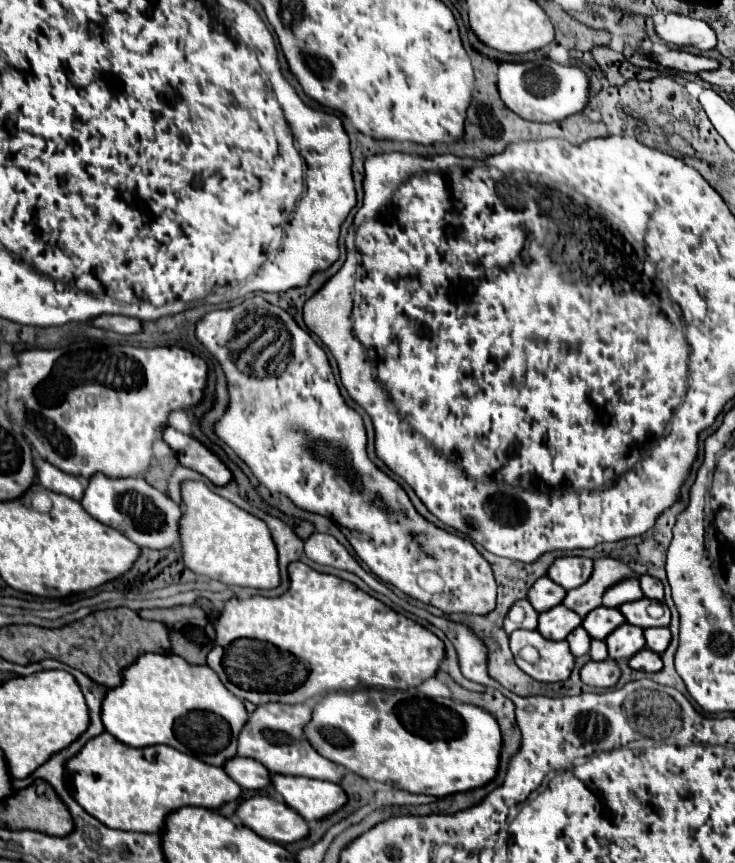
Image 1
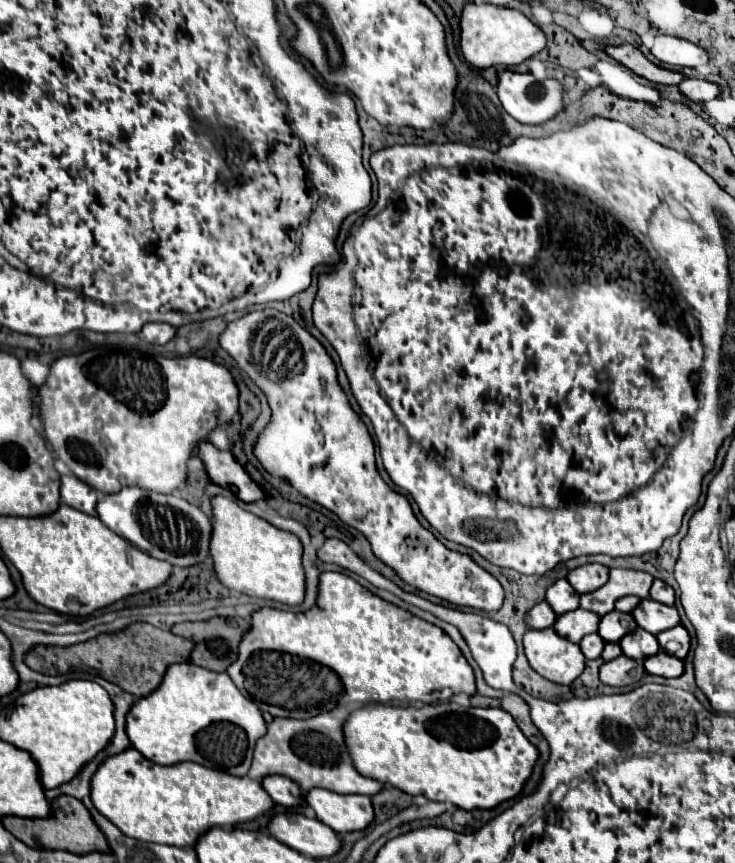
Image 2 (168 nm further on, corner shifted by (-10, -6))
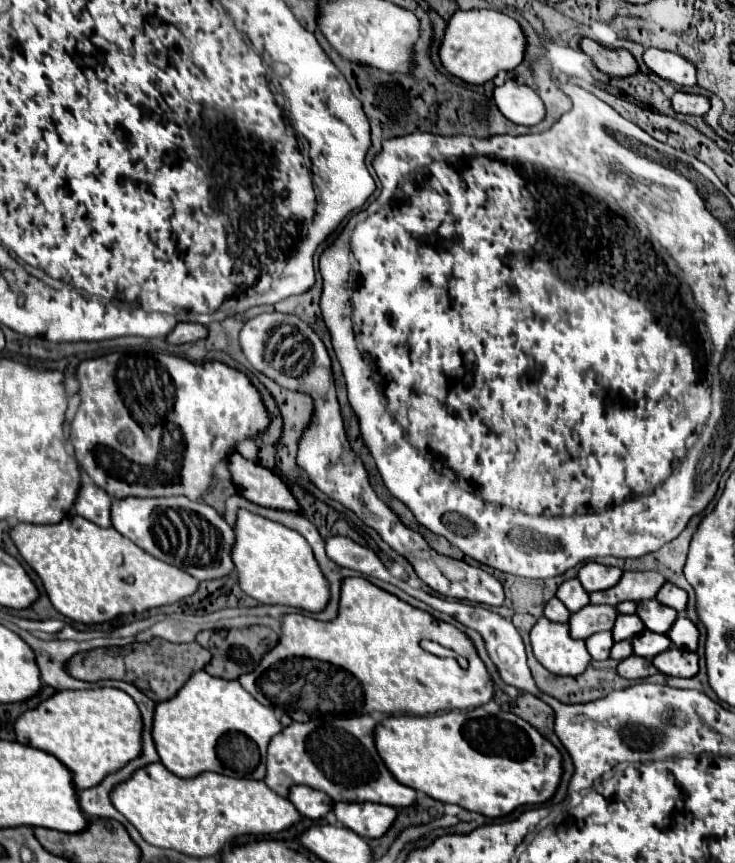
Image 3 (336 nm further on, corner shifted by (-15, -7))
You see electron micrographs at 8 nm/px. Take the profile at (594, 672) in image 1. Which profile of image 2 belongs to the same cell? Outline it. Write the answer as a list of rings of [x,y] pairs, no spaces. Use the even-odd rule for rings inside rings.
[[[618,656],[616,660],[604,662],[600,668],[600,680],[610,686],[628,686],[634,684],[640,676],[636,674],[638,662],[630,660],[628,656]]]

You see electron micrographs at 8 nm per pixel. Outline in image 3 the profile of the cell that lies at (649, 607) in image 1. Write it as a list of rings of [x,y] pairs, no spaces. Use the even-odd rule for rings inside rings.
[[[655,599],[637,603],[637,615],[645,623],[645,627],[651,629],[653,633],[667,633],[677,619],[675,609],[671,609],[667,605],[661,605]]]

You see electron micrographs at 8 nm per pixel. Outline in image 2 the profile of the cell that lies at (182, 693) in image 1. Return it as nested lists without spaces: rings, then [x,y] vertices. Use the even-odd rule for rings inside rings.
[[[186,662],[170,666],[160,688],[136,700],[126,718],[126,732],[132,746],[156,764],[196,762],[234,776],[246,776],[254,746],[266,734],[266,722],[260,708],[242,696],[226,672],[218,674]]]

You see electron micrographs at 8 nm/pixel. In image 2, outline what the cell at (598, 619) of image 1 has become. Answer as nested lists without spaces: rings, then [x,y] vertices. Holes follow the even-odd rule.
[[[612,610],[610,614],[602,616],[600,620],[600,630],[598,634],[602,636],[604,642],[620,642],[622,636],[630,634],[632,630],[636,630],[638,624],[632,618],[632,614],[624,614],[618,610]]]

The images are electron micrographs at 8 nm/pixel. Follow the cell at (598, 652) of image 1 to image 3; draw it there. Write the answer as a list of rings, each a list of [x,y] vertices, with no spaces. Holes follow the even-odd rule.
[[[619,641],[611,647],[611,659],[615,659],[615,661],[623,661],[629,655],[633,655],[633,647],[629,641]]]

